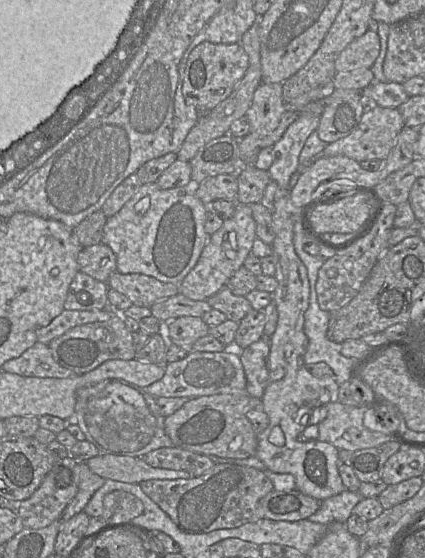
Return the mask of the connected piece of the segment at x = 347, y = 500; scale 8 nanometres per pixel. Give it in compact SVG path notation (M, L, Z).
M345 489L340 494L323 500L319 509L313 515L310 515L308 520L324 525L332 522L345 523L353 514L353 508L363 498L360 493Z

